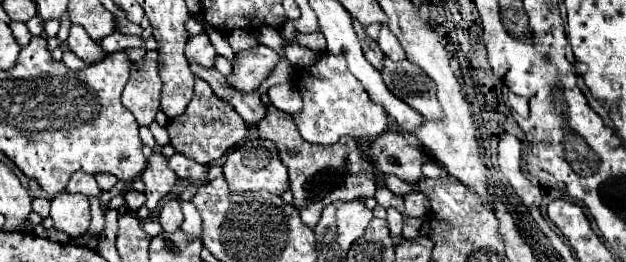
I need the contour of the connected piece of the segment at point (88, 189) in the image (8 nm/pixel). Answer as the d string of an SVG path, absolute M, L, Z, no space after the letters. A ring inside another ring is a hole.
M75 173L69 181L69 187L67 187L67 193L81 193L81 195L87 195L87 197L99 197L101 195L101 189L95 181L93 175L87 175L87 173Z

